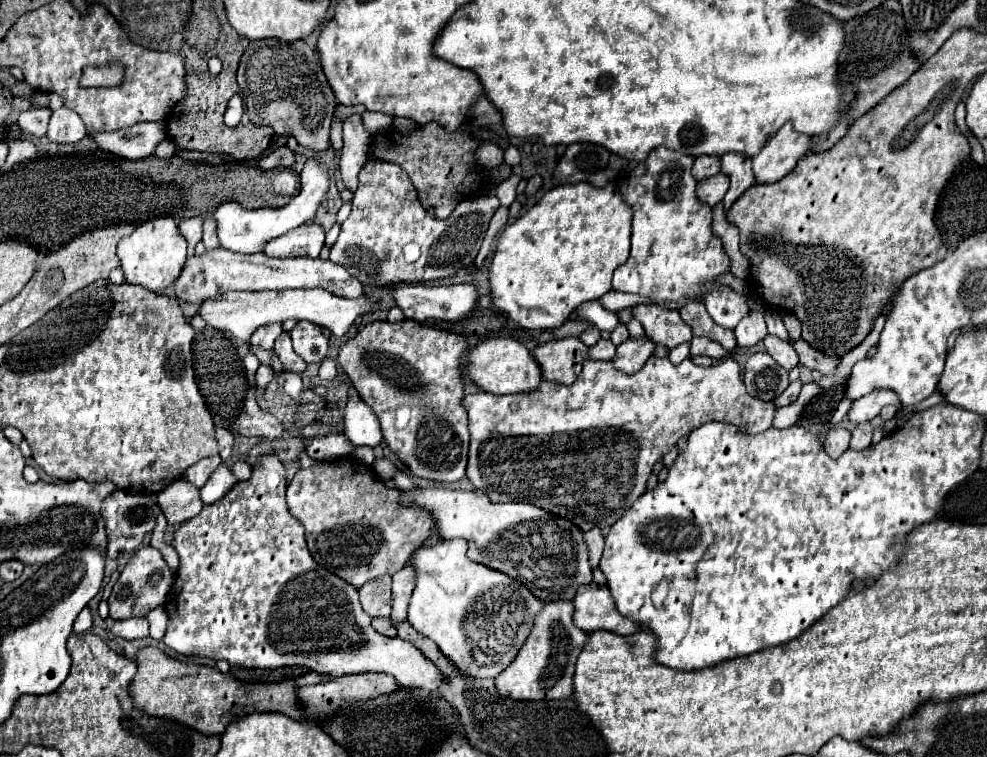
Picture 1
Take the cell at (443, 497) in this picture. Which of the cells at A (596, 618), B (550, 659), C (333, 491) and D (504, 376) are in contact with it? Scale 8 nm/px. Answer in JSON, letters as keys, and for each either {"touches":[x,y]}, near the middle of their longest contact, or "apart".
{"A":{"touches":[578,587]},"B":{"touches":[556,600]},"C":{"touches":[417,507]},"D":"apart"}

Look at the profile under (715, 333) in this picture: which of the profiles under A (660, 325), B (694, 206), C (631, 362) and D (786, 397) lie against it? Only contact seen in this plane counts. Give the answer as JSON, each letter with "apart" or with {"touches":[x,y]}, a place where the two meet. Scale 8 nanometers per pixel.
{"A":{"touches":[685,323]},"B":{"touches":[712,318]},"C":"apart","D":"apart"}

